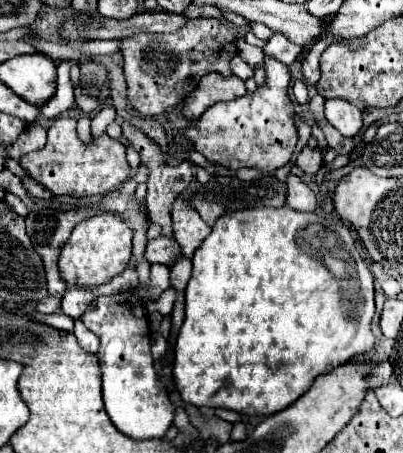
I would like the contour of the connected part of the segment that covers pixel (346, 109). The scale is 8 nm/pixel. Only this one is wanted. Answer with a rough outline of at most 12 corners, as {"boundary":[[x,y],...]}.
{"boundary":[[326,99],[324,115],[342,135],[354,137],[362,113],[350,101]]}

